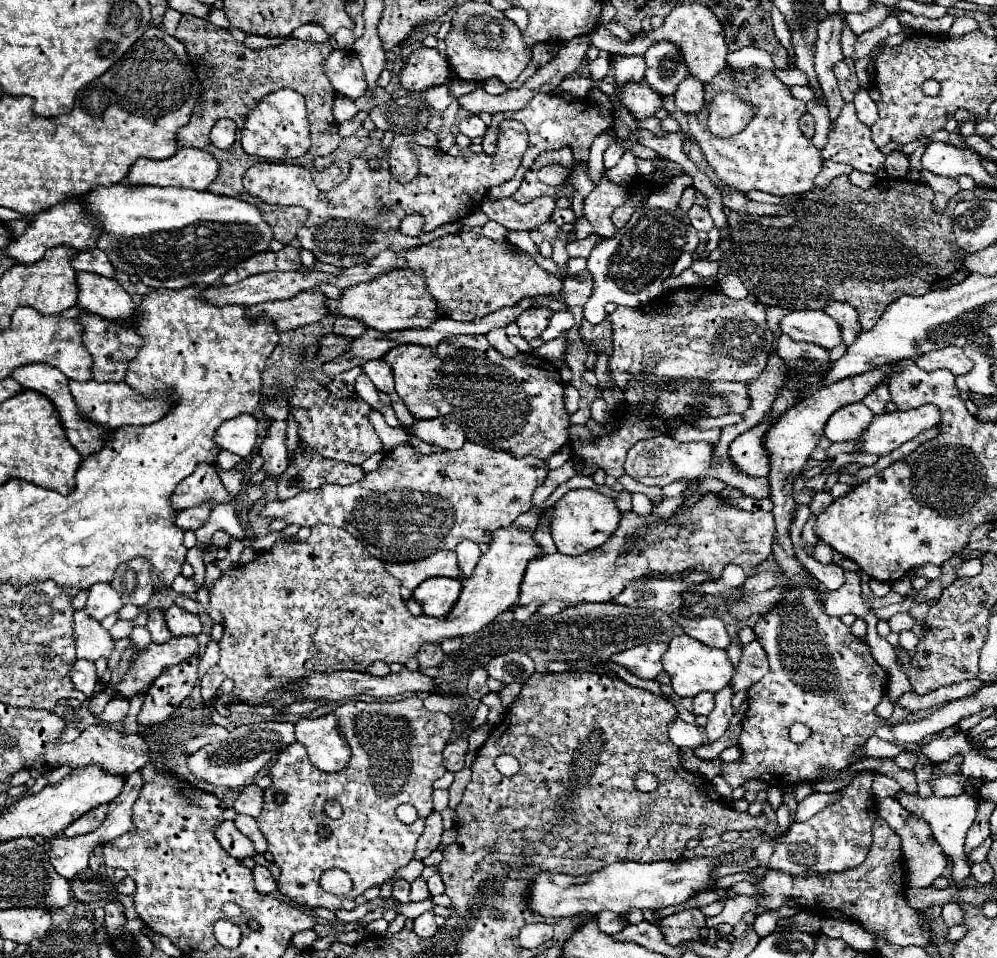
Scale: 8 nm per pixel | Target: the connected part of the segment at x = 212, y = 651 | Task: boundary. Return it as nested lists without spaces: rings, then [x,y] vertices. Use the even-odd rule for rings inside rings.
[[[211,639],[209,645],[205,647],[205,653],[199,657],[199,673],[197,673],[197,677],[201,679],[205,675],[205,671],[209,667],[213,667],[217,661],[219,661],[219,643]]]

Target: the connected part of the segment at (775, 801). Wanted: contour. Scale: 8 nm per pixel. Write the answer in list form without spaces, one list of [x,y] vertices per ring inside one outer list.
[[[770,785],[767,792],[767,802],[777,811],[783,800],[783,789],[775,785]]]

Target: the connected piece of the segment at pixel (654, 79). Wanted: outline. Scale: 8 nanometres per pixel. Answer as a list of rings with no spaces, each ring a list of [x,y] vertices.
[[[659,41],[651,45],[645,53],[645,83],[659,95],[673,95],[677,85],[687,77],[685,63],[679,55],[677,45],[669,41]]]

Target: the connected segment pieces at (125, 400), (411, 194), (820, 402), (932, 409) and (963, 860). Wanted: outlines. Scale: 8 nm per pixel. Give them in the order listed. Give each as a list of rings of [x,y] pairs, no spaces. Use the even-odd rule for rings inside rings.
[[[69,379],[69,389],[75,399],[77,409],[81,411],[81,417],[91,421],[93,425],[107,427],[107,429],[119,429],[125,425],[149,425],[159,421],[171,405],[171,399],[165,395],[153,395],[153,397],[141,397],[137,395],[129,385],[121,383],[97,383],[97,381],[73,381]]]
[[[507,119],[499,125],[499,145],[495,155],[471,153],[469,149],[463,149],[459,157],[451,157],[439,149],[413,145],[413,151],[419,157],[419,175],[405,185],[393,181],[389,173],[389,151],[381,145],[371,145],[359,157],[351,159],[349,177],[329,191],[319,191],[305,167],[267,161],[253,165],[243,175],[243,187],[261,203],[305,207],[309,217],[297,231],[301,247],[309,249],[317,261],[345,269],[371,261],[385,249],[403,251],[421,245],[419,237],[405,237],[397,233],[399,221],[407,213],[421,213],[425,217],[423,231],[429,233],[445,223],[459,221],[465,215],[477,211],[491,185],[501,185],[515,175],[525,149],[525,127],[519,121]],[[369,157],[377,157],[381,161],[377,171],[369,169]]]
[[[885,365],[881,369],[873,369],[867,371],[863,375],[855,375],[843,381],[837,381],[829,387],[823,387],[821,391],[817,391],[815,395],[809,395],[805,399],[801,399],[799,403],[795,403],[791,409],[787,409],[779,419],[775,419],[769,425],[769,431],[763,437],[763,445],[767,449],[769,455],[769,487],[771,487],[771,501],[773,501],[773,515],[775,515],[775,523],[777,523],[777,537],[773,541],[773,555],[777,557],[783,573],[791,579],[791,581],[799,581],[801,575],[805,573],[803,565],[797,561],[795,551],[793,551],[793,543],[789,539],[789,521],[791,521],[791,513],[793,513],[793,497],[791,497],[791,487],[795,477],[803,471],[811,451],[817,447],[819,439],[823,437],[823,427],[827,423],[827,419],[841,407],[847,403],[857,403],[861,401],[875,385],[879,385],[885,379],[885,373],[893,369],[891,365]]]
[[[921,405],[909,411],[883,413],[881,417],[873,417],[863,437],[859,437],[855,453],[871,453],[881,457],[897,449],[905,441],[917,437],[921,431],[935,427],[937,423],[939,423],[939,409],[935,405]]]
[[[899,791],[895,795],[899,799],[899,803],[909,809],[911,813],[915,813],[917,817],[923,817],[929,825],[931,825],[931,831],[933,831],[933,837],[937,839],[937,843],[941,845],[941,849],[953,859],[953,883],[959,883],[963,881],[965,877],[969,877],[969,861],[963,853],[963,845],[965,845],[965,835],[969,831],[969,827],[973,825],[975,821],[975,815],[977,815],[977,805],[979,801],[975,797],[971,797],[969,793],[963,793],[963,795],[957,795],[957,797],[929,797],[929,799],[921,799],[917,795],[907,795],[905,791]]]

